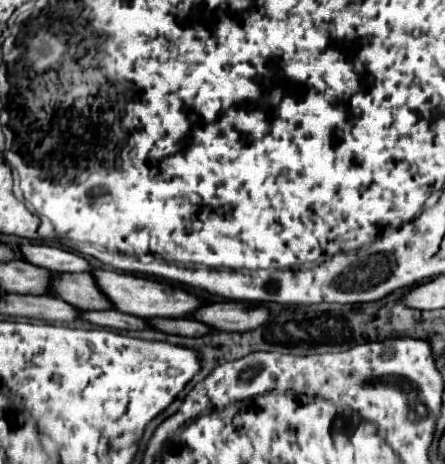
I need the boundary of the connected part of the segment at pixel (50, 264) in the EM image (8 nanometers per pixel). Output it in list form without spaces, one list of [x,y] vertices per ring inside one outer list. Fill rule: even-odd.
[[[25,244],[19,250],[21,250],[21,256],[25,262],[31,262],[36,266],[55,270],[55,272],[89,272],[89,270],[93,270],[93,266],[83,256],[55,248],[55,246]],[[73,268],[81,268],[81,270],[73,270]]]

